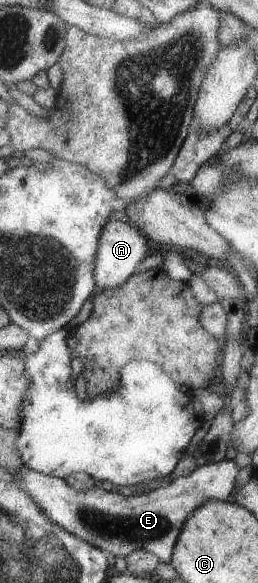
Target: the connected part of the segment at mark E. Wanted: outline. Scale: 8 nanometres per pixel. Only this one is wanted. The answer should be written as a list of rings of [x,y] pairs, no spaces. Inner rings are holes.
[[[223,460],[214,465],[205,465],[197,467],[187,476],[172,479],[166,486],[159,487],[155,490],[145,491],[143,494],[137,492],[133,496],[123,496],[117,492],[107,492],[103,488],[93,486],[91,490],[77,491],[72,488],[65,479],[61,477],[53,477],[47,474],[41,474],[27,467],[18,471],[21,474],[21,490],[29,492],[33,496],[33,500],[40,505],[40,508],[49,516],[49,520],[53,520],[55,524],[59,524],[64,530],[69,530],[72,534],[87,540],[89,544],[104,549],[115,557],[127,557],[135,550],[147,550],[155,554],[162,562],[171,564],[173,552],[183,530],[187,518],[197,508],[205,506],[211,500],[225,501],[235,490],[237,486],[237,476],[241,472],[241,466],[235,460]]]

